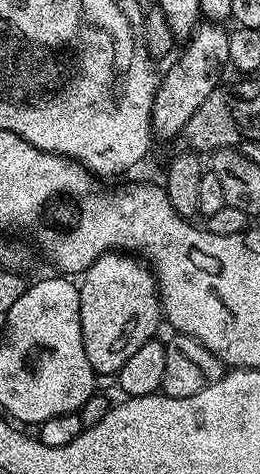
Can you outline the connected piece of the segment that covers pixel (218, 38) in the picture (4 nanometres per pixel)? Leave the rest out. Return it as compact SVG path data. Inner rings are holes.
M202 21L193 30L193 38L182 46L185 48L177 64L158 82L151 105L151 125L158 140L173 139L176 135L178 138L184 132L187 121L191 121L191 113L212 100L214 91L222 82L221 74L229 67L228 36L229 31L220 22Z

